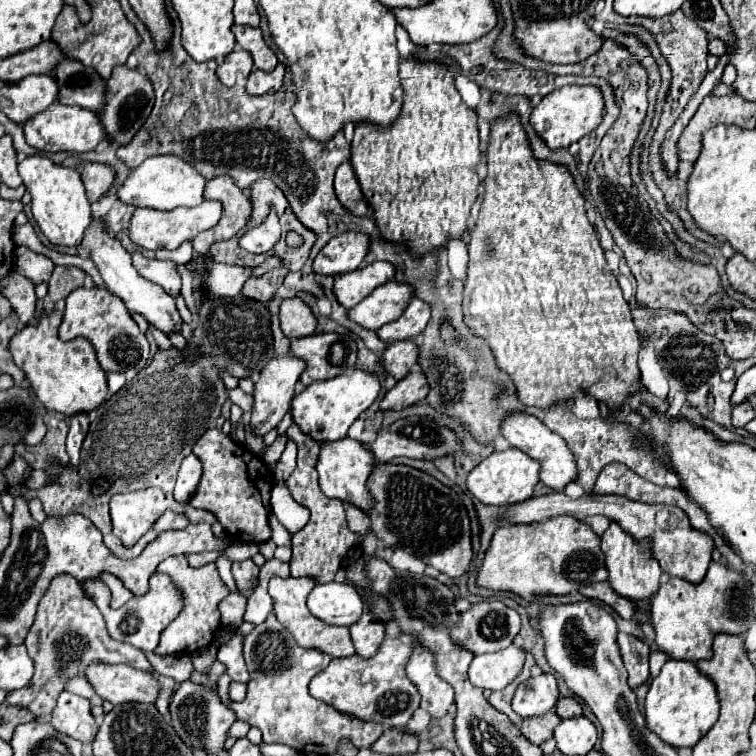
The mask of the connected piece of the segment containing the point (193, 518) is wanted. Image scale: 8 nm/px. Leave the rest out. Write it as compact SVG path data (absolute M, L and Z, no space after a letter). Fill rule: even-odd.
M146 488L146 490L126 492L126 494L114 494L110 498L110 516L112 516L112 524L114 524L114 536L118 536L126 548L134 546L168 508L172 508L176 512L184 512L190 518L190 522L194 522L194 524L198 524L198 522L214 524L216 522L216 518L206 510L196 510L190 504L180 504L174 500L172 494L164 494L160 488Z

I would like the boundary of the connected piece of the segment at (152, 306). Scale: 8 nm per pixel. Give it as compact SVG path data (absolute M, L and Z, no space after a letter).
M92 222L90 228L86 230L84 234L84 240L82 240L82 246L84 248L90 248L92 250L92 260L96 264L96 268L100 270L100 276L104 278L106 282L106 288L116 294L130 312L138 312L146 318L146 322L158 330L162 330L166 336L170 334L176 334L180 332L182 328L182 318L180 318L180 312L176 308L176 302L172 300L172 296L166 296L166 292L162 292L162 288L146 278L142 278L136 268L132 266L132 258L130 254L122 248L122 244L110 236L104 228L102 222Z

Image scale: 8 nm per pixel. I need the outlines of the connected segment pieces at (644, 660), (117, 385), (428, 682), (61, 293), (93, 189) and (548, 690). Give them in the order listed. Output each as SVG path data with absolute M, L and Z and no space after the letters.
M618 634L618 648L624 662L624 668L628 670L628 684L630 688L636 688L648 680L648 644L638 640L630 634Z
M112 372L112 374L108 374L108 390L110 390L108 398L114 396L122 386L124 386L124 376L122 376L120 372Z
M412 642L412 656L406 662L406 676L418 688L422 700L407 723L411 733L418 734L428 727L430 720L446 716L454 702L452 686L438 676L434 656L420 642Z
M56 266L54 274L48 282L48 296L58 302L64 300L72 290L76 290L78 286L82 286L86 274L80 268L74 266Z
M80 162L76 166L76 170L82 176L86 196L88 196L90 202L96 202L104 192L108 192L108 188L114 182L114 170L110 166L104 166L104 164Z
M540 674L522 682L512 696L512 710L522 716L546 714L558 702L558 684L552 674Z

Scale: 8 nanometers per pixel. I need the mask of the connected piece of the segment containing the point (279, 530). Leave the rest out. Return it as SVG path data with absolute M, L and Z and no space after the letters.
M271 514L269 517L269 524L272 528L271 540L277 546L289 546L291 545L291 535L290 533L279 523L277 518Z

